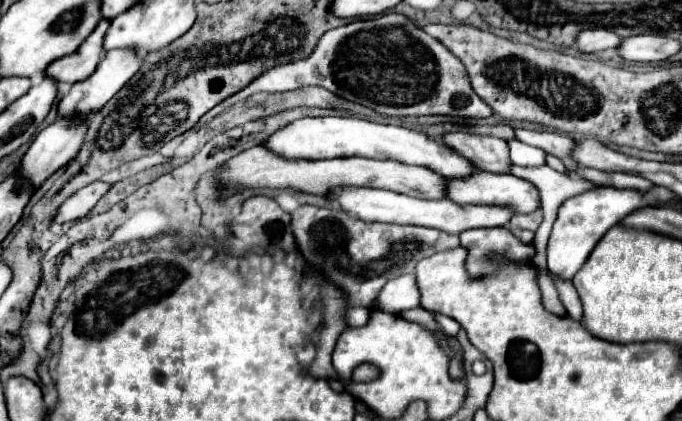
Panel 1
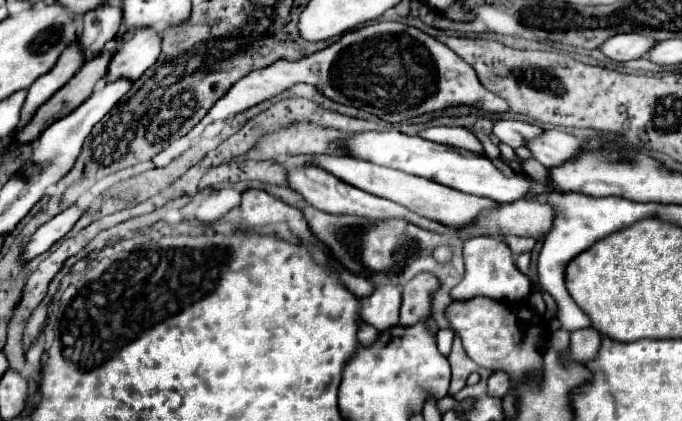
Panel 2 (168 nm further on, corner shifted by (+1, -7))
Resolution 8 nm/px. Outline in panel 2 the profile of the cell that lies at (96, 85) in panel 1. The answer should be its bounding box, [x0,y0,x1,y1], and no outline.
[104,31,160,83]

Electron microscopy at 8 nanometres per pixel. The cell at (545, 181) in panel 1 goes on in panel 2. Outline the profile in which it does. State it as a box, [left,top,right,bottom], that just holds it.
[478,133,502,161]

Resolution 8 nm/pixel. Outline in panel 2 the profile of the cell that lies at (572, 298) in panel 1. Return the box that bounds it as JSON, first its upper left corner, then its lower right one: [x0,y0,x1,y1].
[570,327,600,363]

